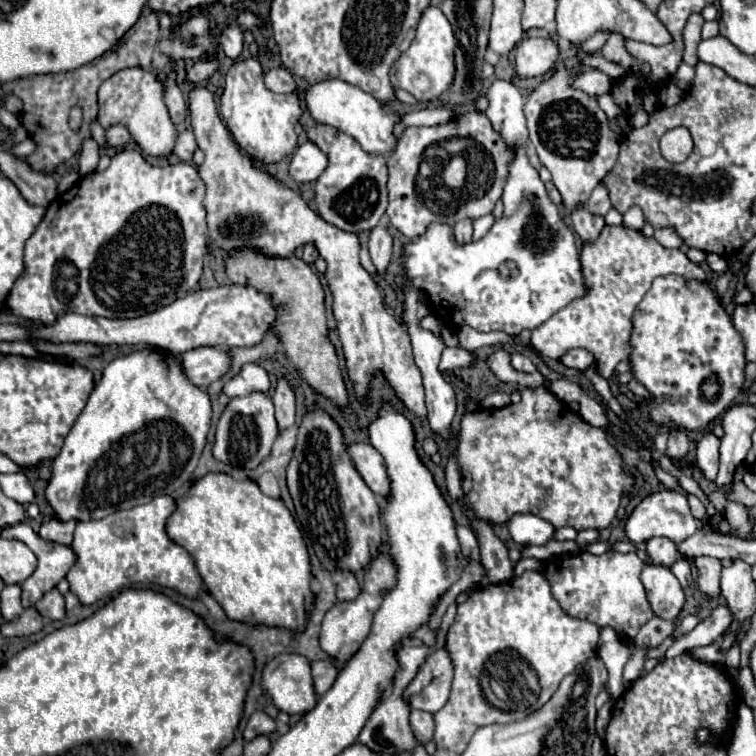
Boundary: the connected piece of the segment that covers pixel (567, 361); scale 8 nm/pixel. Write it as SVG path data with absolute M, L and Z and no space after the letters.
M569 350L561 362L567 366L567 368L575 368L575 370L581 370L585 372L589 366L593 366L595 362L595 356L589 352L589 350Z

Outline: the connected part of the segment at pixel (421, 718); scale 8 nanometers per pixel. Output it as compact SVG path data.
M413 710L411 712L411 728L413 728L415 736L423 744L427 744L433 738L433 730L435 730L433 714L431 712L423 712L423 710Z

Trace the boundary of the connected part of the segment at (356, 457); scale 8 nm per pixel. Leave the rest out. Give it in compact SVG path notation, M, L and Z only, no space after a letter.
M363 442L347 444L347 454L365 484L373 490L373 494L385 498L389 494L389 478L385 472L383 456L371 444Z

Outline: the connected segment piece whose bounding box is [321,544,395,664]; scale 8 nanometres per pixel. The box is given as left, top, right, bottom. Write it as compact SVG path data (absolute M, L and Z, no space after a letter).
M387 544L381 546L381 554L371 560L369 568L365 570L365 584L361 594L351 600L351 602L337 602L323 618L323 628L321 628L321 648L339 664L345 664L361 646L361 642L367 638L373 614L381 606L383 594L395 586L395 566L391 558L385 554Z

